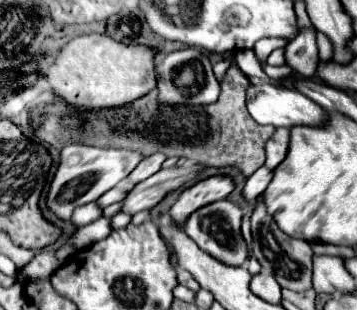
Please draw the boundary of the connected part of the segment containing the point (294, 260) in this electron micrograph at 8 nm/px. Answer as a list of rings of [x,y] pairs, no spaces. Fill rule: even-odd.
[[[259,195],[255,199],[255,207],[251,213],[251,233],[253,233],[253,255],[261,263],[261,267],[263,267],[261,271],[265,275],[273,275],[277,279],[277,283],[285,289],[293,289],[293,291],[311,289],[311,257],[313,257],[313,251],[309,247],[309,243],[291,239],[289,235],[285,235],[277,227],[275,219],[265,209],[263,195]]]

